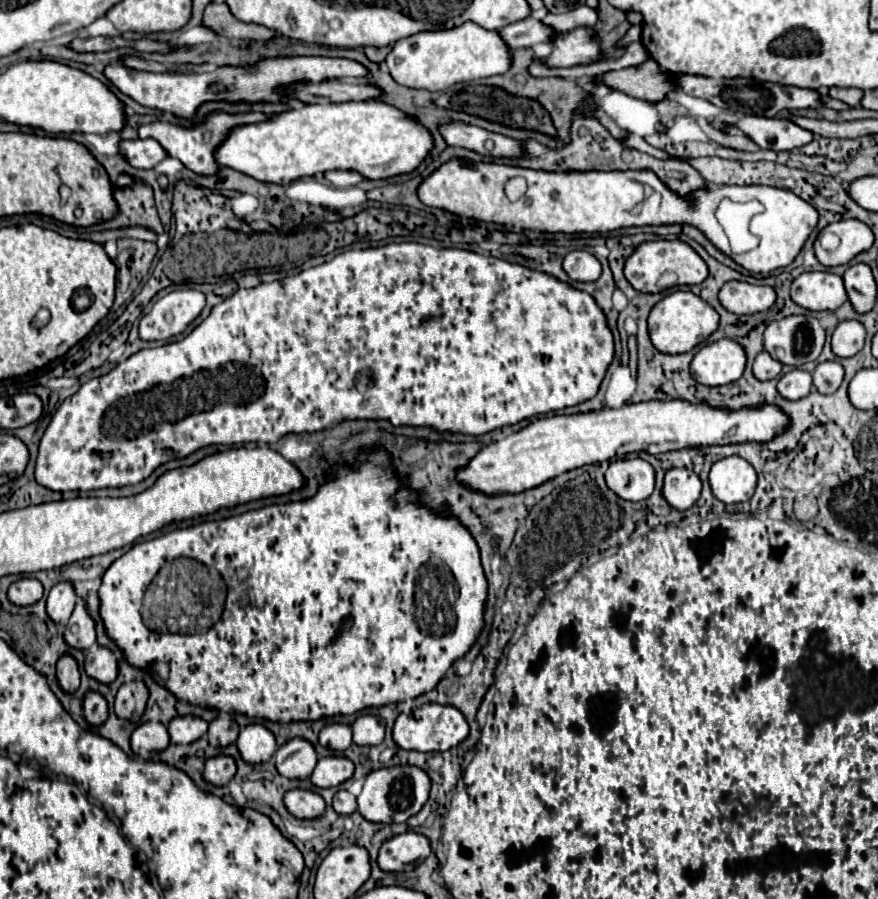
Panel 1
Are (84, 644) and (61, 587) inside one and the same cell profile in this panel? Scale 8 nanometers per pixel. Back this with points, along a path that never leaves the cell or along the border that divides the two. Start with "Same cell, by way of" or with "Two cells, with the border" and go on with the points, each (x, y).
Two cells, with the border (65, 626), (67, 621), (69, 621), (70, 616), (72, 615), (73, 609), (75, 608), (78, 598)

